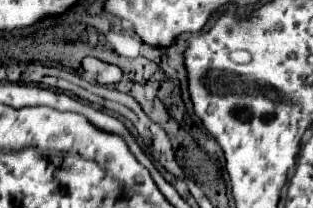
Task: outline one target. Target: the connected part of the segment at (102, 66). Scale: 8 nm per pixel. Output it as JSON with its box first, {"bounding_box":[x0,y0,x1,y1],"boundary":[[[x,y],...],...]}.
{"bounding_box":[83,58,121,84],"boundary":[[[83,58],[83,68],[89,70],[91,74],[97,74],[97,82],[99,84],[113,84],[113,82],[119,82],[121,80],[121,70],[113,64],[107,64],[103,60],[97,60],[97,58]]]}

